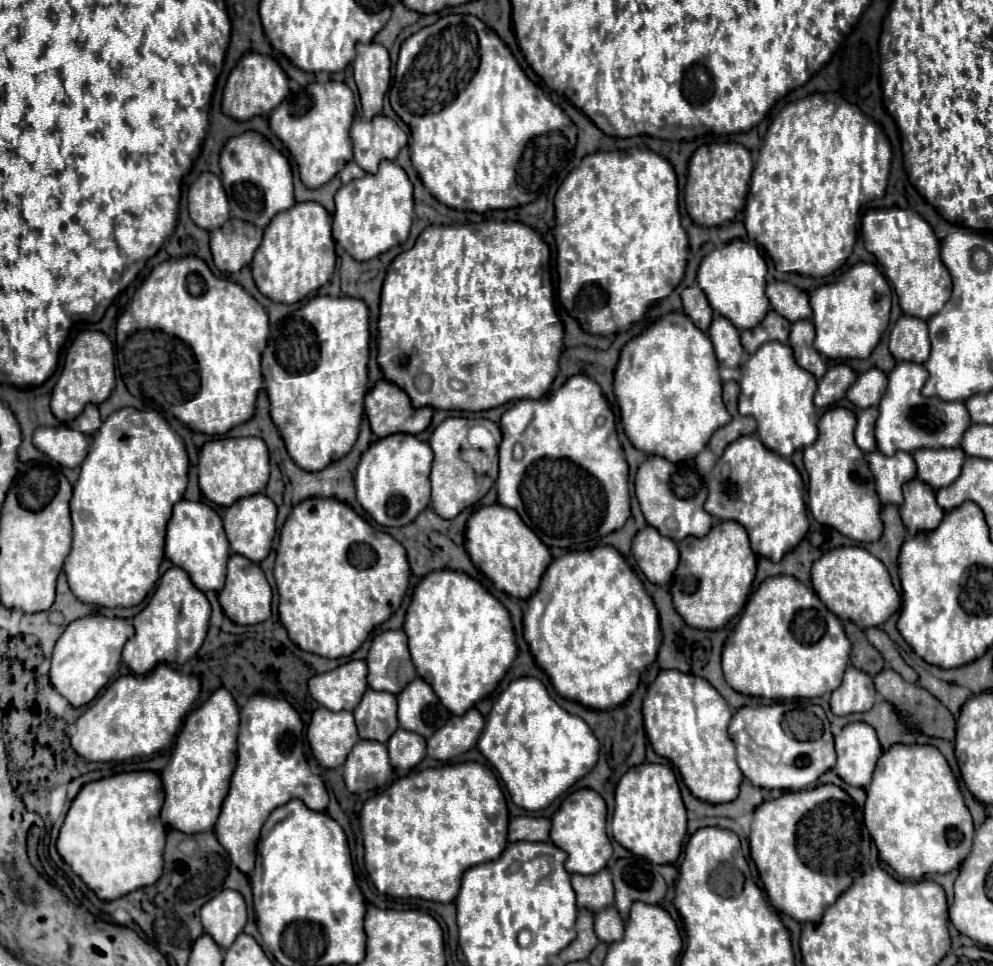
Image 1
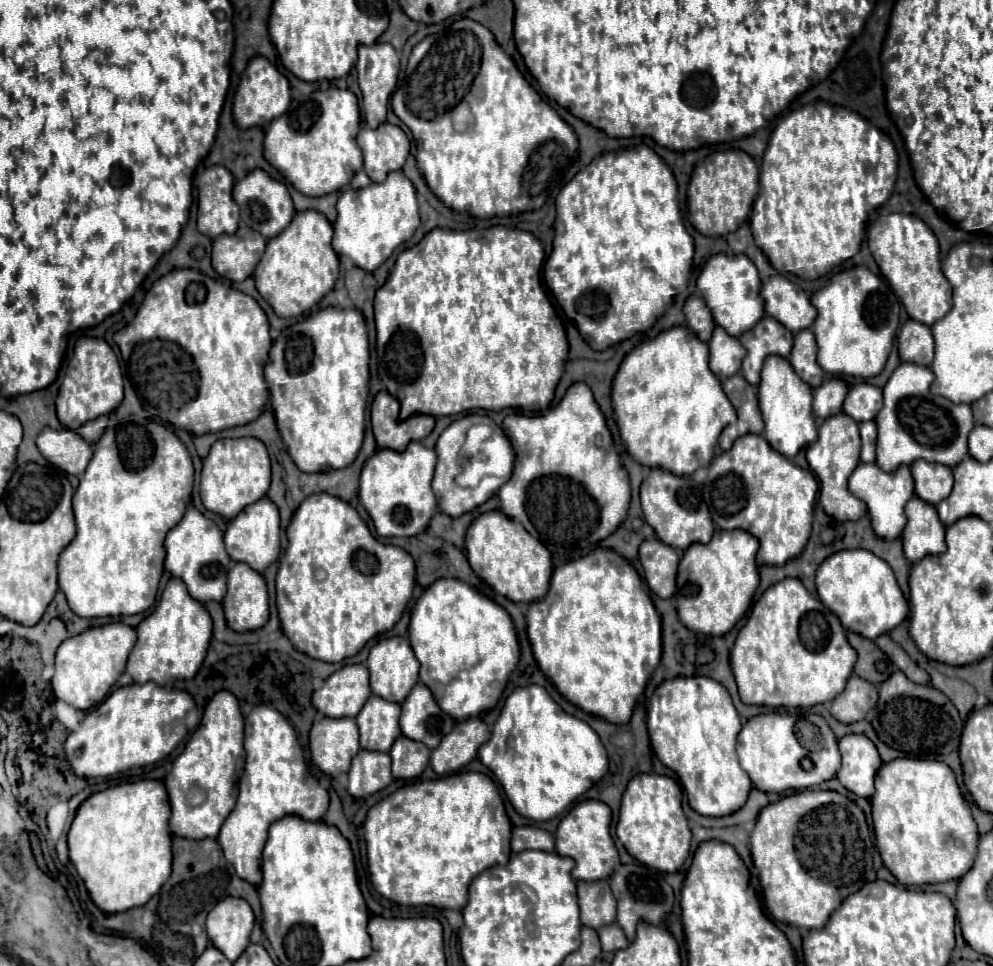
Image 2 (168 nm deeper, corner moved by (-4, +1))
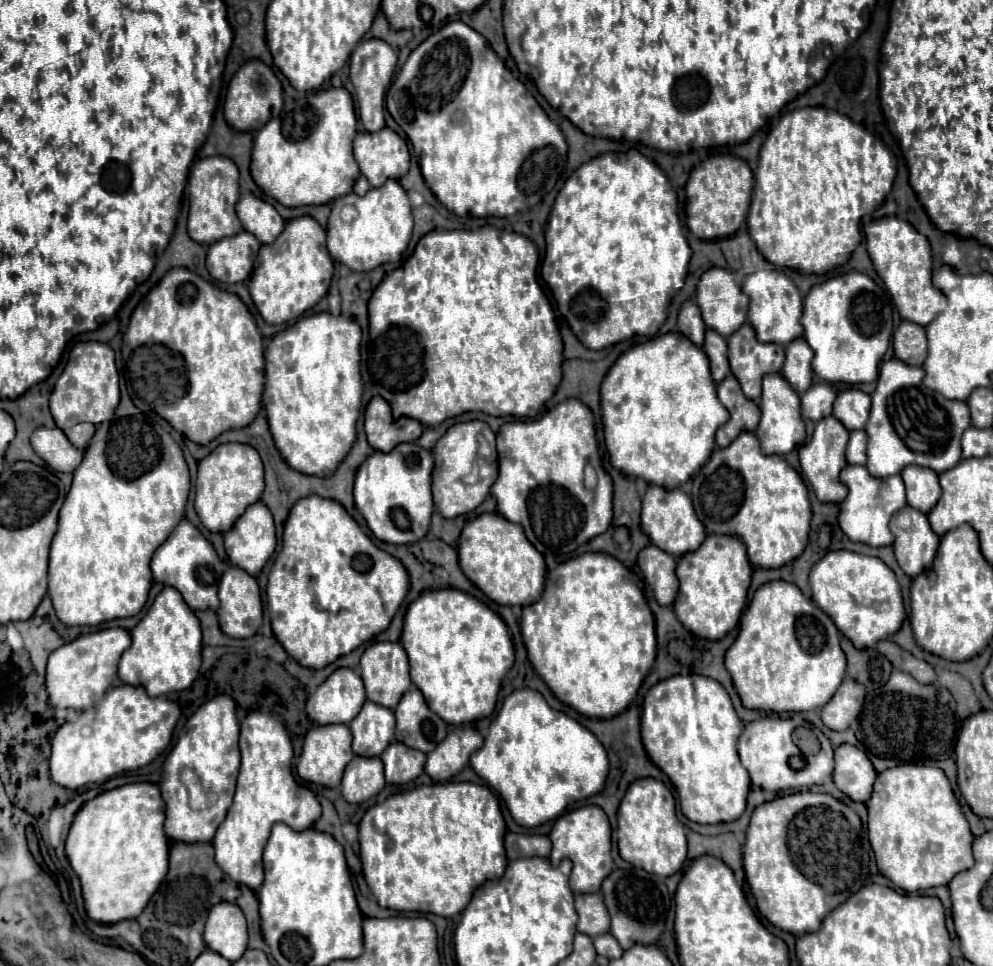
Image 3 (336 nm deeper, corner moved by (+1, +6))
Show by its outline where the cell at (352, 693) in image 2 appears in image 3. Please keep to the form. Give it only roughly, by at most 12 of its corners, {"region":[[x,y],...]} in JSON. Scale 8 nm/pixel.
{"region":[[351,667],[335,669],[307,699],[317,725],[349,723],[365,703]]}

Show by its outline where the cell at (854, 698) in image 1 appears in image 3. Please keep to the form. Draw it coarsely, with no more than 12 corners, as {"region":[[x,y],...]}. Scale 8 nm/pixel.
{"region":[[843,679],[821,721],[843,731],[861,713],[865,687]]}

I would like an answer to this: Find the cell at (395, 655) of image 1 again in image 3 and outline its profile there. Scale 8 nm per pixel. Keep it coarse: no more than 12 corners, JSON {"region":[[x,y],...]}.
{"region":[[379,641],[361,655],[369,701],[395,709],[411,687],[403,645]]}

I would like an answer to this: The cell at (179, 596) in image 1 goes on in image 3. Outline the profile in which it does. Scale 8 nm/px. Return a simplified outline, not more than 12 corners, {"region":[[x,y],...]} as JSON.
{"region":[[163,587],[131,631],[123,683],[151,697],[191,687],[201,623]]}

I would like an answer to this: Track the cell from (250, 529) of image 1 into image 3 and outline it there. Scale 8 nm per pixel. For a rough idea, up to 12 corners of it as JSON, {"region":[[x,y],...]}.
{"region":[[263,501],[223,533],[229,561],[255,577],[277,545]]}

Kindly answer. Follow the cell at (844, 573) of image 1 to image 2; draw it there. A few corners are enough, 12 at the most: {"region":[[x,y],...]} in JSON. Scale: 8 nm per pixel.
{"region":[[842,550],[816,570],[818,598],[876,640],[910,612],[892,568]]}

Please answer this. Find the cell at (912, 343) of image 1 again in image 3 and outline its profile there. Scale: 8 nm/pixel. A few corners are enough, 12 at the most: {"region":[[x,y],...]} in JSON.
{"region":[[901,321],[893,335],[895,357],[923,365],[927,357],[925,329]]}

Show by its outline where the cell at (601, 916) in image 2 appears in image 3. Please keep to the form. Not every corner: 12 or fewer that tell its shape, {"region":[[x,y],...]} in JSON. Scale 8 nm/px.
{"region":[[601,891],[575,895],[577,931],[597,937],[609,931]]}

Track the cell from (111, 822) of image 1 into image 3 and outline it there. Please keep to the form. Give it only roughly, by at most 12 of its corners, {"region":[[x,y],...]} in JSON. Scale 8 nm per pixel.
{"region":[[153,783],[87,801],[65,853],[97,923],[133,919],[167,873]]}

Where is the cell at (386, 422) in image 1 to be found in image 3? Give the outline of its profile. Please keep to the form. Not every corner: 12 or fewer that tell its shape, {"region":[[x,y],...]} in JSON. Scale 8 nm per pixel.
{"region":[[383,397],[365,409],[365,433],[373,449],[389,453],[417,441],[423,423],[391,417]]}

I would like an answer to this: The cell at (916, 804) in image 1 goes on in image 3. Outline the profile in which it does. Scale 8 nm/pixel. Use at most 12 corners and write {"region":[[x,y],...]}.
{"region":[[943,769],[881,771],[867,801],[879,871],[905,891],[973,867]]}

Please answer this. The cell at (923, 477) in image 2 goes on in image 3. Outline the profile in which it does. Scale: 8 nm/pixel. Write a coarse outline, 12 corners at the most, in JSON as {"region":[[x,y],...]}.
{"region":[[907,465],[907,503],[929,513],[941,497],[939,475]]}

